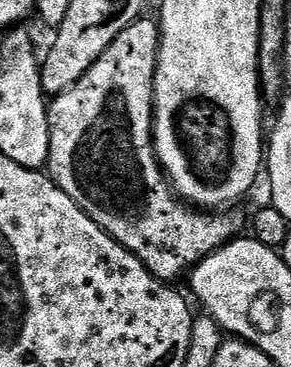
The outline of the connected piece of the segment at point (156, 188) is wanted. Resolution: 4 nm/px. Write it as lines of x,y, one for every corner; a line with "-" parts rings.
141,16
136,19
132,25
127,26
119,36
106,48
106,52
97,60
94,65
78,80
74,88
70,88
64,94
57,94
50,102
50,156
48,157
47,173
70,200
74,200
98,224
107,232
122,248
126,248
135,258
142,260
142,264
150,273
159,278
162,282
169,284
175,283
175,278
187,275
195,266
199,264
206,256
210,256
215,250
221,250
229,242
241,237
243,228
246,226
246,214
240,211
240,208
229,208
223,213
205,212
199,208
193,208
189,203
181,200
176,191
172,189
167,178
164,177
163,170
160,169
160,162
156,159
156,148
152,144
152,85
156,82
156,61
160,55
160,28
155,21
152,22
148,16

